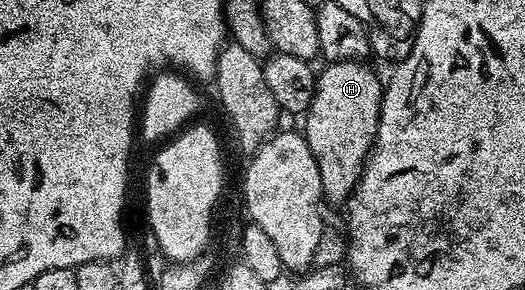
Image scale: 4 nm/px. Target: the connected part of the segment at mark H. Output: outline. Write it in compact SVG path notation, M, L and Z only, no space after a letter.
M333 60L323 65L324 69L319 69L316 78L316 89L314 90L314 98L310 102L306 115L303 117L304 128L302 127L302 135L304 140L310 146L310 150L314 154L314 162L318 162L318 174L322 174L322 190L324 191L324 200L341 203L347 199L349 192L355 188L357 181L360 180L360 175L364 169L364 164L368 160L368 155L372 153L372 143L376 140L378 134L378 122L380 121L380 107L384 101L384 84L382 80L376 77L374 69L364 60Z

